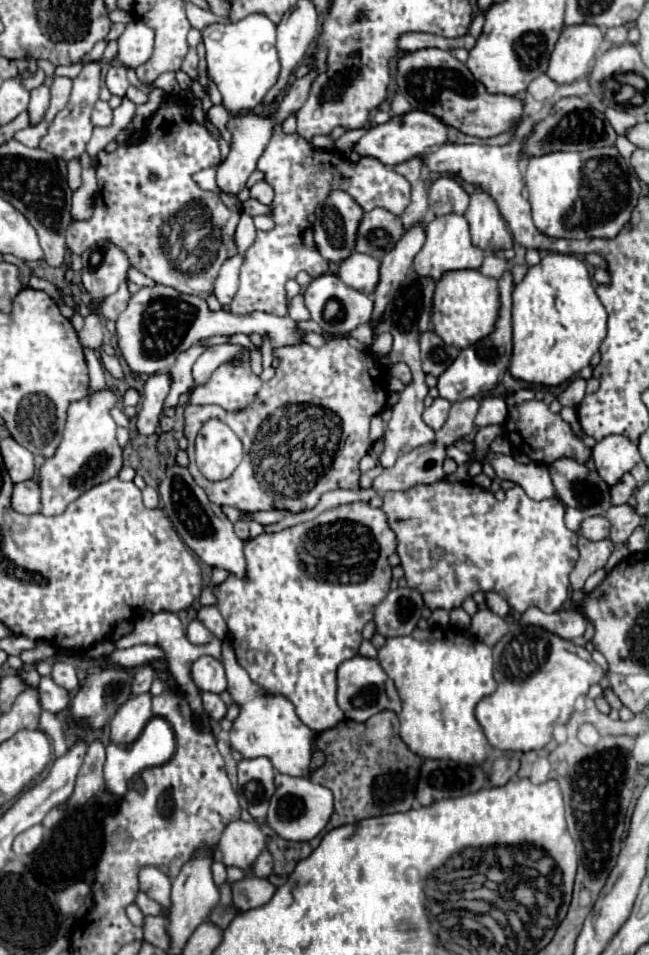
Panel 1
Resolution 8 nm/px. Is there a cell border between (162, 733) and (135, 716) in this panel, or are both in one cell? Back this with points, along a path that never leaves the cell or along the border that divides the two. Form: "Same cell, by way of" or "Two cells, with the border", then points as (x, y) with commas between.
Two cells, with the border (111, 743), (121, 747), (130, 746), (130, 744), (133, 744), (138, 739), (142, 730), (144, 730), (144, 726), (153, 716)

